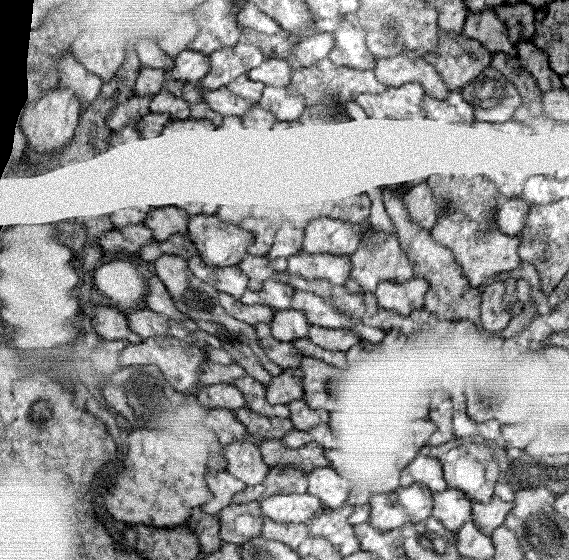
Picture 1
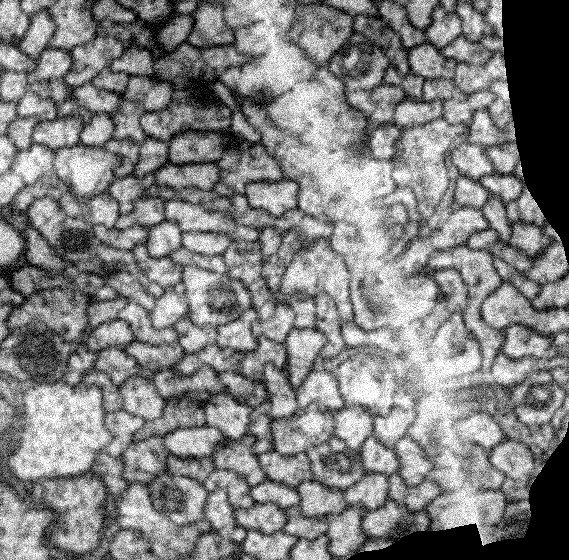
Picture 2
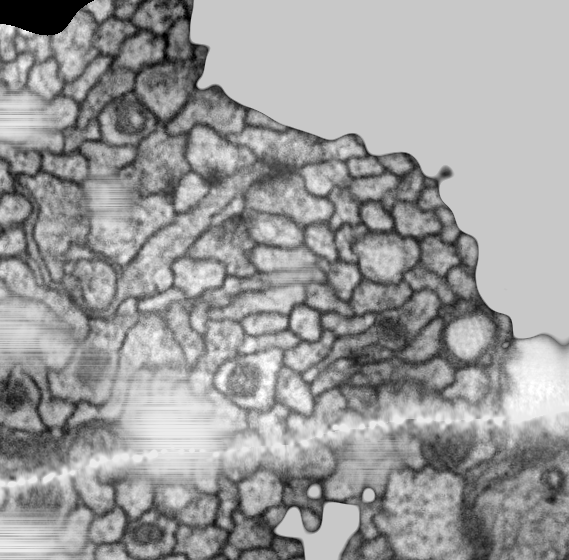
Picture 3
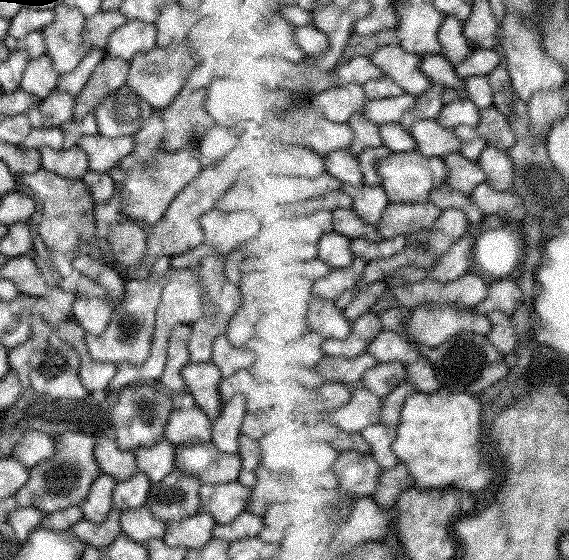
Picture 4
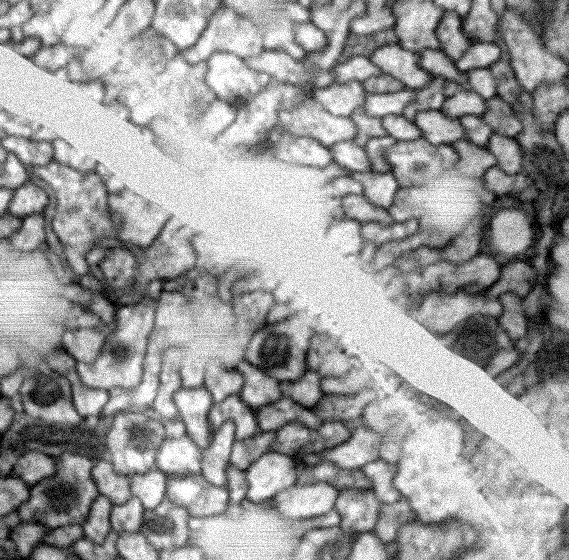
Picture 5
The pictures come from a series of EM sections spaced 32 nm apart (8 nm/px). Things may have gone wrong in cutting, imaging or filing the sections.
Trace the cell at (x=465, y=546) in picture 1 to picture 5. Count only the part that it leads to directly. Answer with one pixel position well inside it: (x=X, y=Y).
(x=125, y=518)

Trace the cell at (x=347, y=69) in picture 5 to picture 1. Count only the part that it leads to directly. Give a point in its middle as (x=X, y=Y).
(x=275, y=72)

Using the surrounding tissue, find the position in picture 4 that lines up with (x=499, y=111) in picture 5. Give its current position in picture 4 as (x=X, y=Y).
(x=493, y=123)

